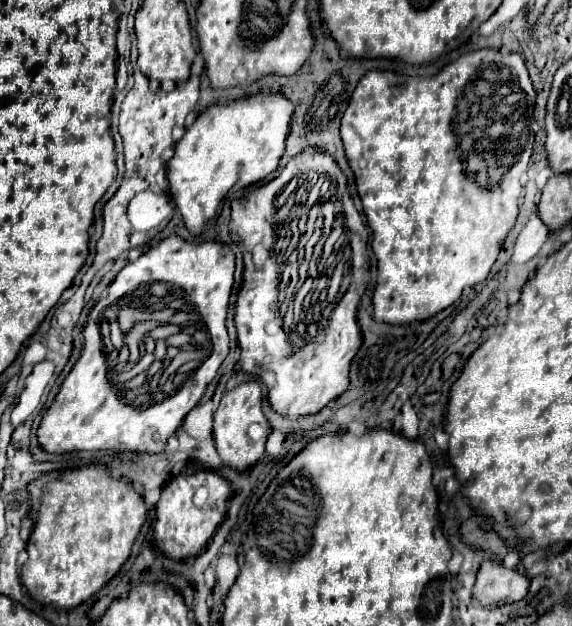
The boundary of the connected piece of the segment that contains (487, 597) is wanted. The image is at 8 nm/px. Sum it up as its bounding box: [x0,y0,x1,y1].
[474,558,528,606]

